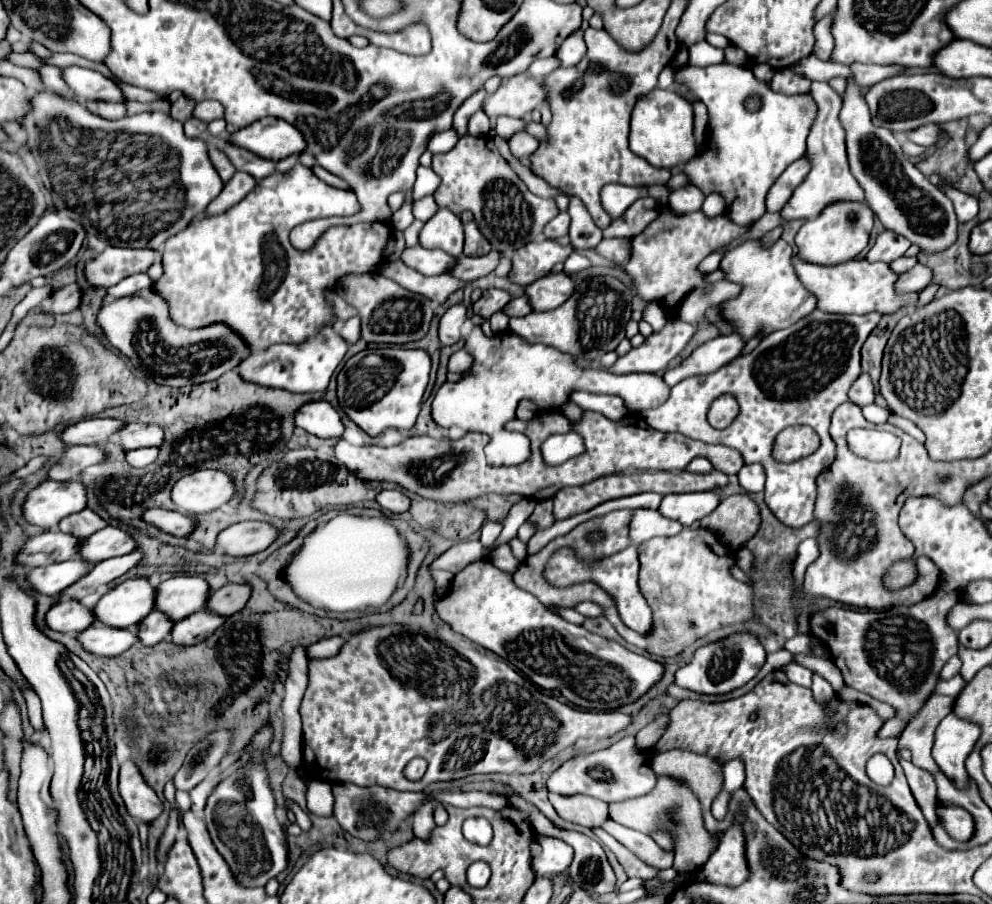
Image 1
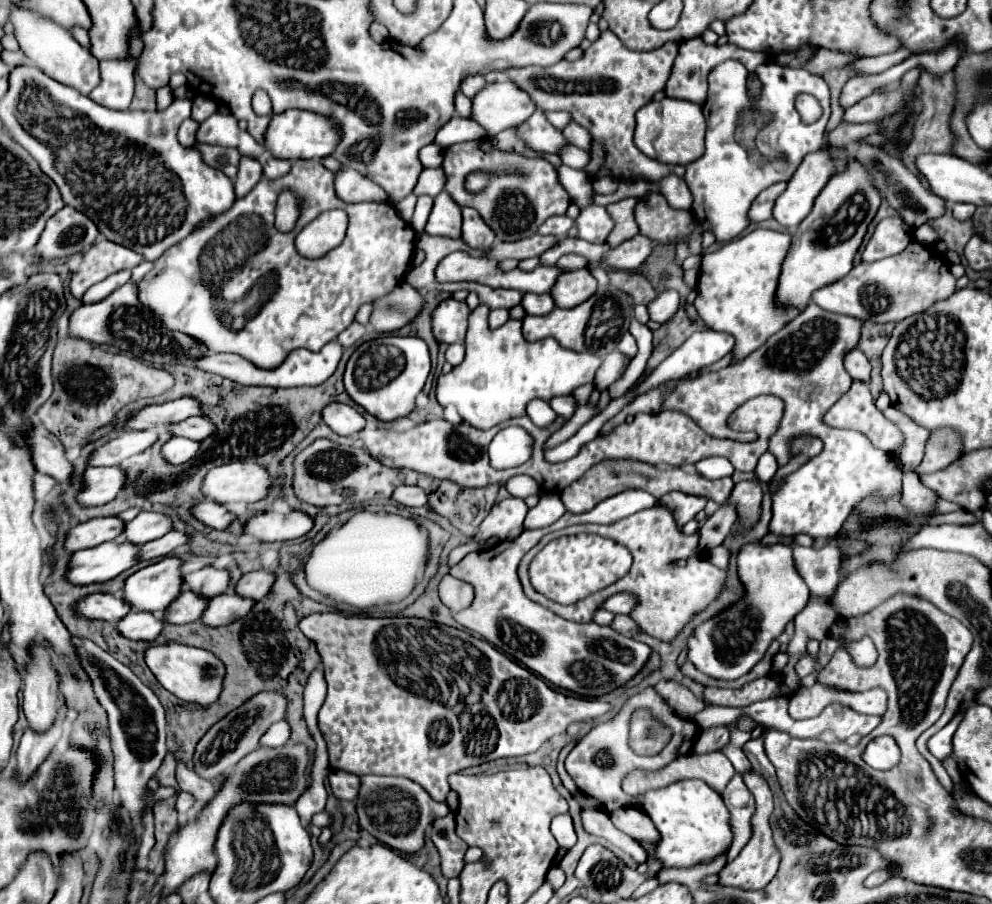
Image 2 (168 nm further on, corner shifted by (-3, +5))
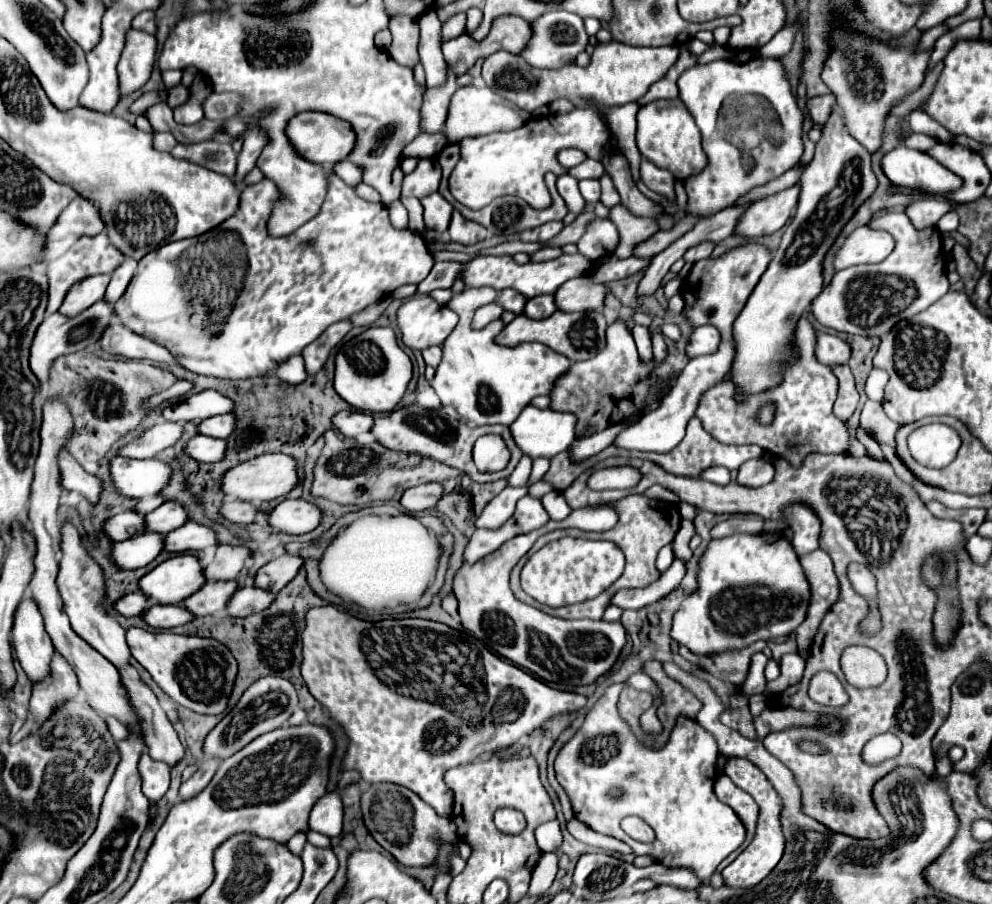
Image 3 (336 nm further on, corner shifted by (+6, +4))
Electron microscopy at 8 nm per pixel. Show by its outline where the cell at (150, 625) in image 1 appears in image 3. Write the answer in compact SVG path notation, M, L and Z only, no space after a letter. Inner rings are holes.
M209 581L209 585L201 589L201 593L193 593L193 597L187 597L183 605L187 609L193 609L197 617L217 615L225 611L227 601L233 597L237 589L239 589L237 581Z

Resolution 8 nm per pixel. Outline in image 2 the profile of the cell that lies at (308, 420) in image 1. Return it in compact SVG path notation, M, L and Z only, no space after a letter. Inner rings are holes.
M332 402L322 410L322 422L336 432L338 436L350 436L356 434L364 428L366 420L362 418L362 414L358 414L354 408L346 406L346 404L338 404Z

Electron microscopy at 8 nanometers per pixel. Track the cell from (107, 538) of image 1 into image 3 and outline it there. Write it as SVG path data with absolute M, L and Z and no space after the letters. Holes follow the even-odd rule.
M167 501L161 507L157 507L155 511L145 515L145 527L147 531L155 531L155 533L169 533L179 529L181 525L185 525L189 521L189 511L177 503L177 501Z

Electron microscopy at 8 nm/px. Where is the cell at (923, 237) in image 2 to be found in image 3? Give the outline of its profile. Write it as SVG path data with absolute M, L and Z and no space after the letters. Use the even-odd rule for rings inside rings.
M919 199L905 207L905 215L917 229L925 229L927 225L937 225L941 215L949 213L949 209L955 211L957 205L947 203L943 199Z

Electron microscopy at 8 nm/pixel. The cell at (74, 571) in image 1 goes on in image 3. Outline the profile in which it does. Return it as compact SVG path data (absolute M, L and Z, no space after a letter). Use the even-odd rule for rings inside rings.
M137 533L127 541L113 545L113 559L121 569L139 569L149 565L165 547L159 533Z

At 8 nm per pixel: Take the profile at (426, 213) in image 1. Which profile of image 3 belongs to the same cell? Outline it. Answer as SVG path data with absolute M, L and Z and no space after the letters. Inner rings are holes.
M401 197L401 203L409 211L409 229L413 229L415 233L423 233L425 225L423 225L423 209L421 209L419 199L415 199L415 197Z

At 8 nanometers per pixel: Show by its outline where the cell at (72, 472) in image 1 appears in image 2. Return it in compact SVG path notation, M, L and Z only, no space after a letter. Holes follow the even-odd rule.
M124 432L122 436L96 448L88 458L88 466L114 466L132 454L144 452L148 446L154 444L154 440L156 440L156 434Z

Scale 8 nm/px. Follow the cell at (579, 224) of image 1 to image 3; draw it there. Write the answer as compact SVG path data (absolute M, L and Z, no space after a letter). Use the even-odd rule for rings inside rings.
M595 219L589 227L587 233L581 237L577 243L579 253L585 257L599 261L607 255L611 255L619 245L619 231L609 219Z

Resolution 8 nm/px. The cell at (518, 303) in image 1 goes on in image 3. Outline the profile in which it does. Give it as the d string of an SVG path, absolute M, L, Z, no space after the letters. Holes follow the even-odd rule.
M553 295L533 297L533 299L529 299L527 305L525 305L525 315L531 317L531 319L545 319L545 317L549 317L553 311L557 311Z

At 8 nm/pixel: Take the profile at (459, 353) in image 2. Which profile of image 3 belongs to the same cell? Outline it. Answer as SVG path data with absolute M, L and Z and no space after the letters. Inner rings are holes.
M427 347L425 351L421 351L423 359L425 359L425 365L429 367L437 367L441 363L441 347Z

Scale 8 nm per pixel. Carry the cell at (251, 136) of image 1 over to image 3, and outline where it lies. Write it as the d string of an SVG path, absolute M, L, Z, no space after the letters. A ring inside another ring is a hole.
M307 111L307 113L295 115L289 121L285 133L287 133L289 141L293 143L293 147L307 161L321 163L321 165L335 165L335 163L347 159L349 153L355 149L355 141L357 141L357 135L347 121L337 119L333 115L327 115L327 113L317 113L317 111Z

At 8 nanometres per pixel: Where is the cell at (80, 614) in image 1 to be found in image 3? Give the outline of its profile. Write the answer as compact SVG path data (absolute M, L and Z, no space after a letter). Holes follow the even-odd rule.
M129 593L125 597L121 597L117 603L115 603L115 609L119 613L123 613L125 617L131 617L131 615L141 615L145 613L147 609L147 595L145 593Z

